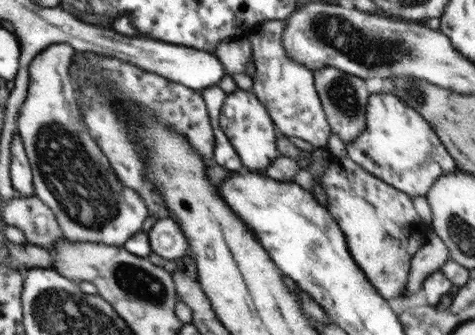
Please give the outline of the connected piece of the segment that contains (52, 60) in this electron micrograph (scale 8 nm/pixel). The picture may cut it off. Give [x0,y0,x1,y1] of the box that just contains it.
[17,43,148,246]

